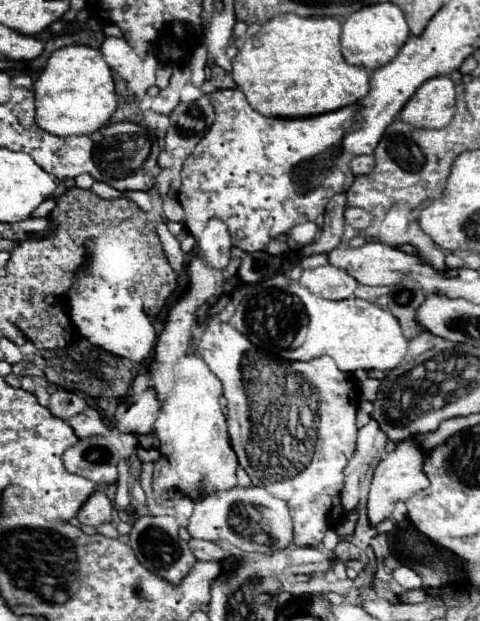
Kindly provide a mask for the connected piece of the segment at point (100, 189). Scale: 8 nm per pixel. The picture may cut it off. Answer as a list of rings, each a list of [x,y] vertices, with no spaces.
[[[95,182],[95,184],[91,186],[91,190],[93,190],[97,196],[101,196],[101,198],[115,198],[115,196],[119,196],[119,192],[117,192],[115,188],[111,188],[109,184],[103,184],[103,182]]]

